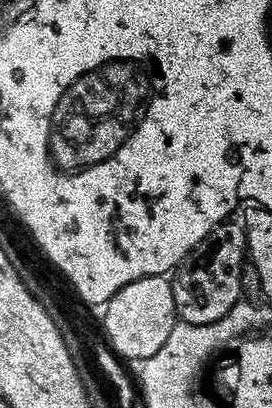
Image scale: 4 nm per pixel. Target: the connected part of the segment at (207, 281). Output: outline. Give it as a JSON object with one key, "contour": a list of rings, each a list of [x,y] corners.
{"contour":[[[238,228],[223,229],[207,236],[204,241],[200,242],[198,248],[194,250],[188,264],[177,270],[176,278],[178,277],[178,281],[175,280],[173,282],[173,287],[179,318],[188,325],[207,325],[208,323],[222,321],[224,315],[231,313],[243,300],[241,272],[247,262],[248,255],[244,251],[242,235],[238,232]]]}

